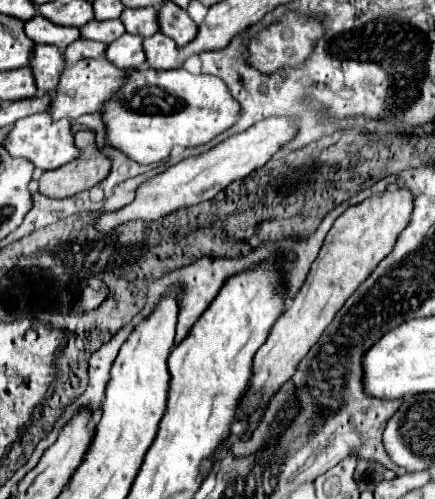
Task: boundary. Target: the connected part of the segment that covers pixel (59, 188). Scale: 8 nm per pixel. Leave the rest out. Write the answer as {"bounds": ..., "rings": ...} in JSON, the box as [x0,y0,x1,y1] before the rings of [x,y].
{"bounds":[38,131,110,199],"rings":[[[78,131],[74,135],[74,143],[80,149],[80,155],[60,169],[42,173],[38,179],[38,191],[42,195],[64,199],[98,185],[108,175],[110,159],[96,149],[92,131]]]}

